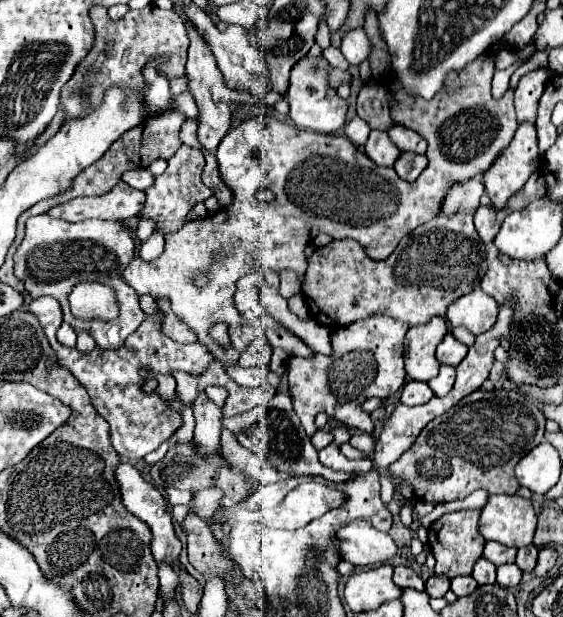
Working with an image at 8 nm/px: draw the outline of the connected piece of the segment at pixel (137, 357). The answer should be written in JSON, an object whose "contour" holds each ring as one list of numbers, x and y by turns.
{"contour":[[54,298,32,300,26,306,26,310,38,318,50,346,56,350,60,366,70,370,72,376,76,376,76,380,88,390,96,412,110,424,112,446,122,458,144,458,148,452,156,450,162,442,170,440,174,430,182,424,182,418,178,414,182,404,176,398,170,404,164,404,156,392,150,396,144,394,140,390,144,380,138,376,138,368,148,368,162,374,170,374,170,370,186,370,192,374,200,374,210,362,210,356,206,354,204,346,178,344,168,336,164,336,160,332,160,322,162,322,162,312,160,312,154,318,146,318,140,324,140,328,128,336,122,348,116,350,94,348,94,352,90,354,80,354,76,348,64,348,56,342,56,330,62,324,62,312,60,312,60,304]]}

